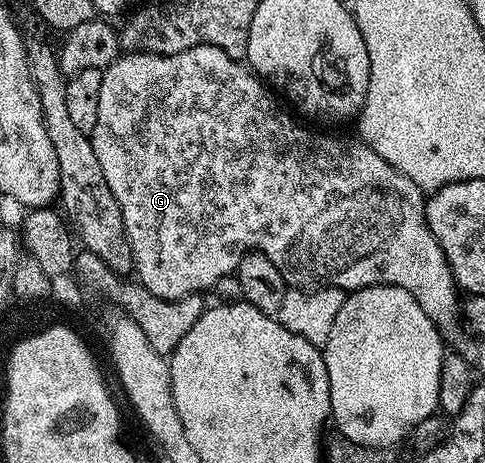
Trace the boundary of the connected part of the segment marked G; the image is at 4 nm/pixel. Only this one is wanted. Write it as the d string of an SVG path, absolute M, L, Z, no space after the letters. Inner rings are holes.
M196 45L192 49L184 49L184 53L172 53L171 55L153 55L152 53L144 53L143 51L135 51L133 53L119 54L118 58L102 71L102 80L100 81L100 110L96 117L96 129L92 129L89 138L92 149L95 150L96 158L100 161L101 172L108 183L108 188L112 189L112 194L116 197L116 202L123 211L124 229L127 233L127 239L131 243L132 257L134 258L133 274L136 276L137 282L143 287L148 288L156 297L164 297L165 299L179 299L180 297L188 297L189 295L197 295L199 293L209 292L216 285L216 281L220 281L220 277L228 277L235 274L243 257L252 251L258 251L264 257L268 257L272 261L272 265L276 265L276 269L282 271L282 276L286 282L287 288L315 289L319 287L340 287L343 291L349 293L359 291L362 287L371 287L372 285L396 285L400 289L408 289L408 293L412 293L416 297L416 301L420 301L420 305L428 313L428 317L442 332L443 336L450 338L452 336L460 336L462 331L458 328L460 325L460 299L458 303L458 295L460 296L460 288L454 281L454 274L448 265L448 261L444 255L444 249L440 249L440 245L436 241L436 237L432 233L432 229L428 229L428 221L426 220L426 200L421 187L418 187L409 179L404 177L404 173L400 173L392 165L388 165L388 161L384 161L384 157L380 157L380 153L376 153L367 143L354 139L337 139L334 135L321 135L318 131L309 131L306 127L301 127L276 100L272 94L271 88L267 86L263 80L259 79L245 62L228 57L222 49L216 49L210 45Z

